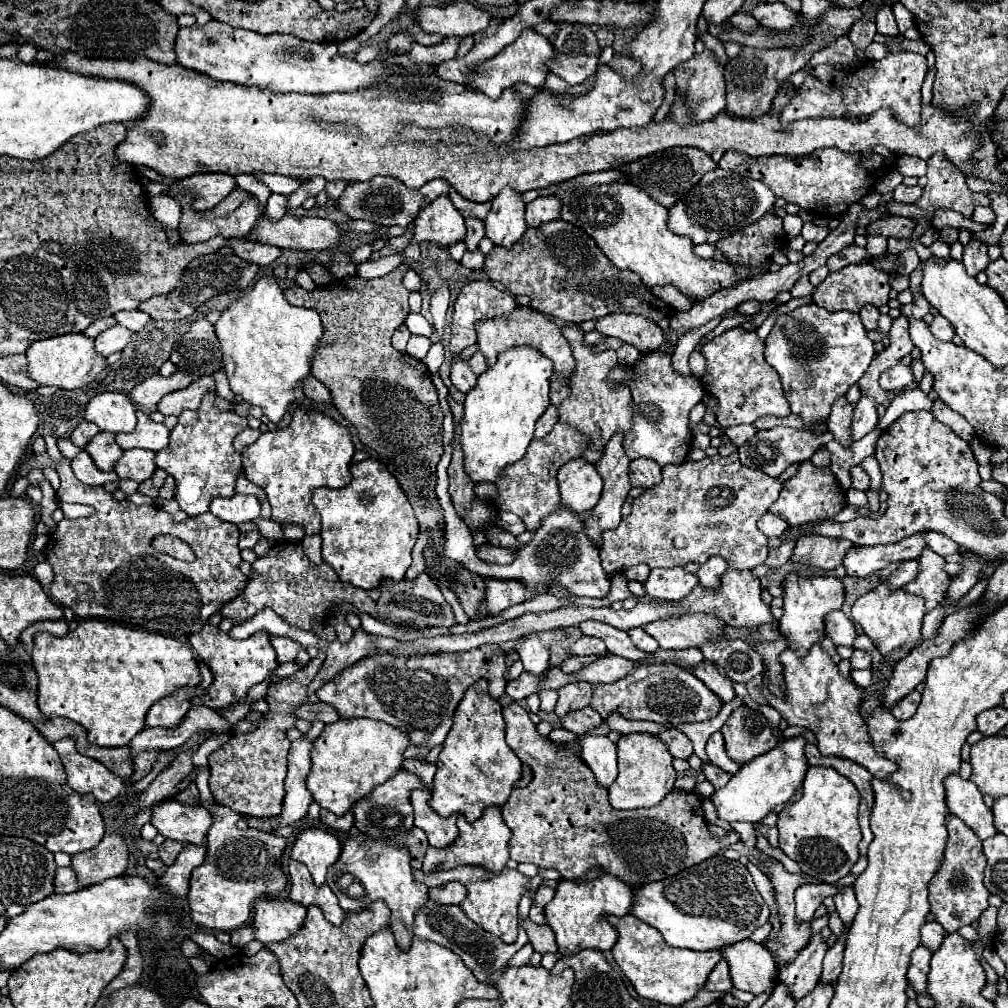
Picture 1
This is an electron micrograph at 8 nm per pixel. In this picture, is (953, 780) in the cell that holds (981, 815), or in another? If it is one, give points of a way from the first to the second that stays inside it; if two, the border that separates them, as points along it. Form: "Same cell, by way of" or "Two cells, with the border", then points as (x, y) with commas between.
Same cell, by way of (967, 801)

